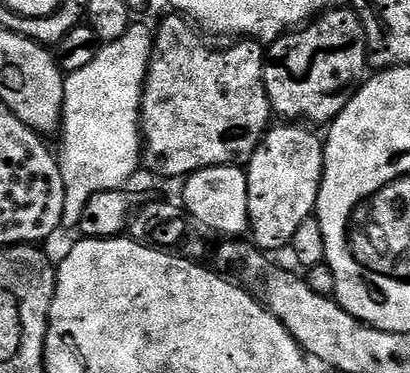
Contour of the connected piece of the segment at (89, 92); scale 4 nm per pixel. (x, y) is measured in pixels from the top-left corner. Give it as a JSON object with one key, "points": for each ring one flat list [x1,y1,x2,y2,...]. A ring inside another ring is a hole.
{"points":[[134,23,129,26,127,35,123,35,123,39,115,39,114,41,102,44,97,50,95,59,91,59,91,63,87,63,87,67,83,67,79,71,68,74,65,78,65,102,61,108,61,124,59,126,59,134,61,133,61,153,59,149,59,164,61,166,61,174,63,175,63,183,65,184,65,203,66,206,72,207,74,210,80,211,85,205,85,200,93,193,102,193,103,191,111,191,112,189,120,189,128,186,128,181,137,173,137,168,143,165,143,134,141,131,141,100,145,98,145,80,149,74,149,60,153,57,153,38,154,34,151,29,140,23]]}

